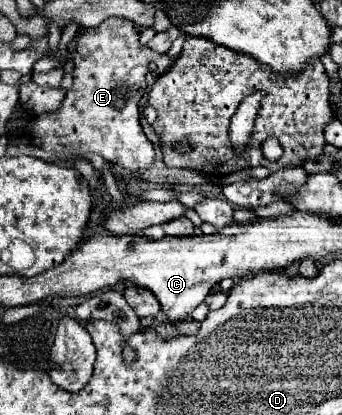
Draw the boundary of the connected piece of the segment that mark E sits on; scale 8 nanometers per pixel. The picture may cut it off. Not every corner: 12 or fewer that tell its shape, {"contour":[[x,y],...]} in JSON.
{"contour":[[131,20],[81,28],[73,86],[31,144],[151,168],[155,50]]}

